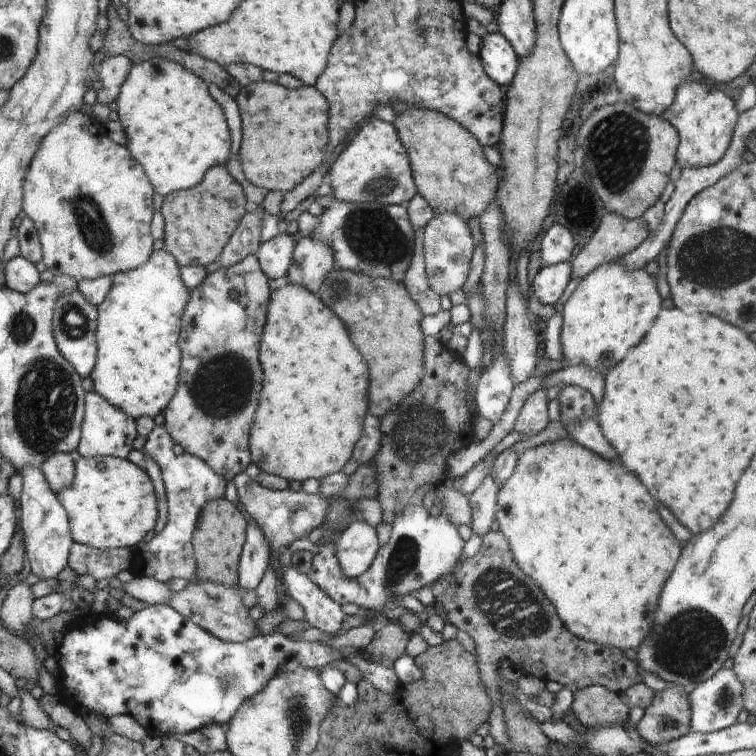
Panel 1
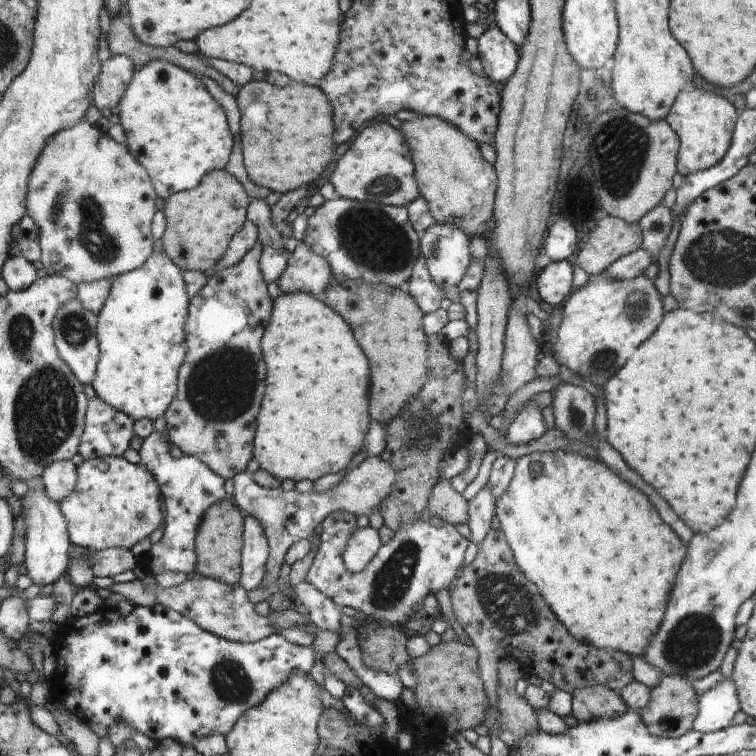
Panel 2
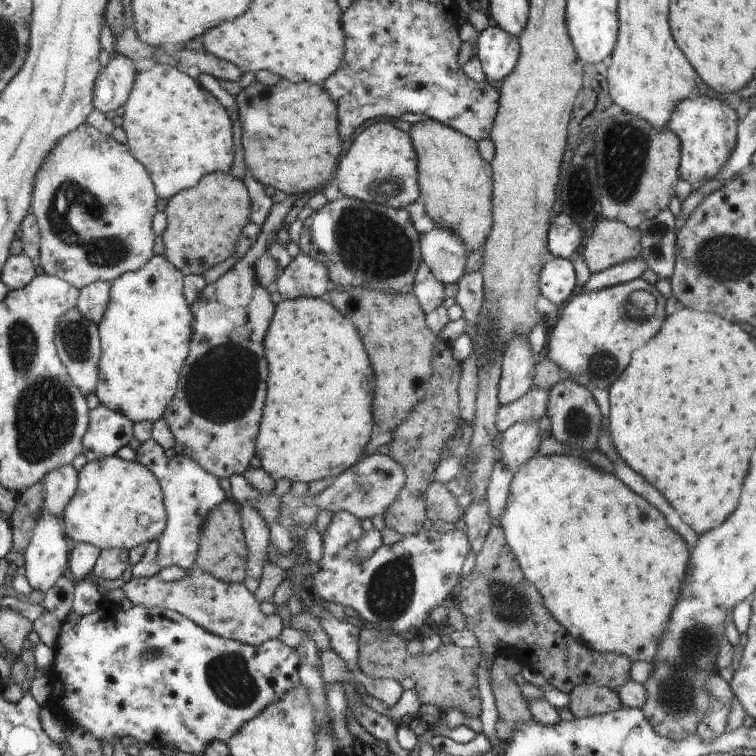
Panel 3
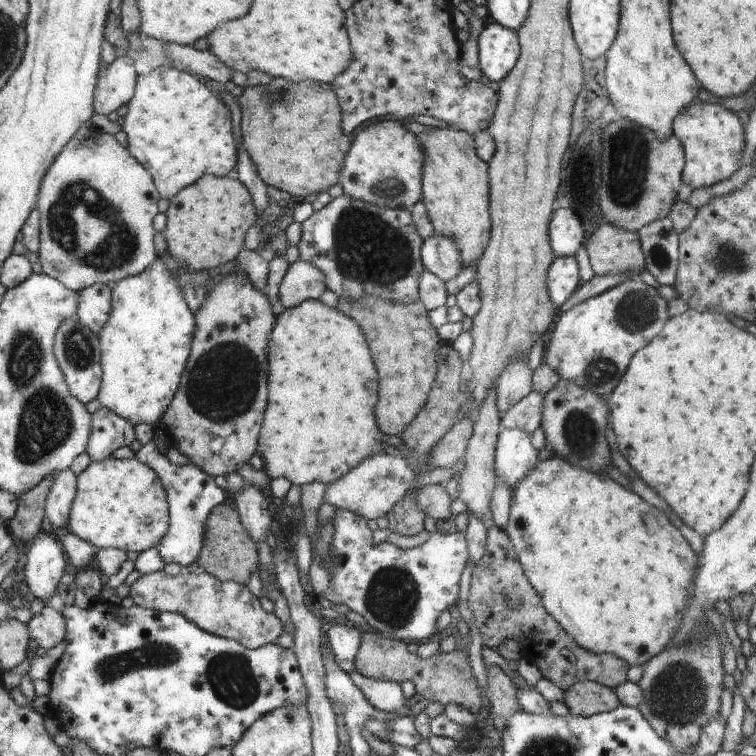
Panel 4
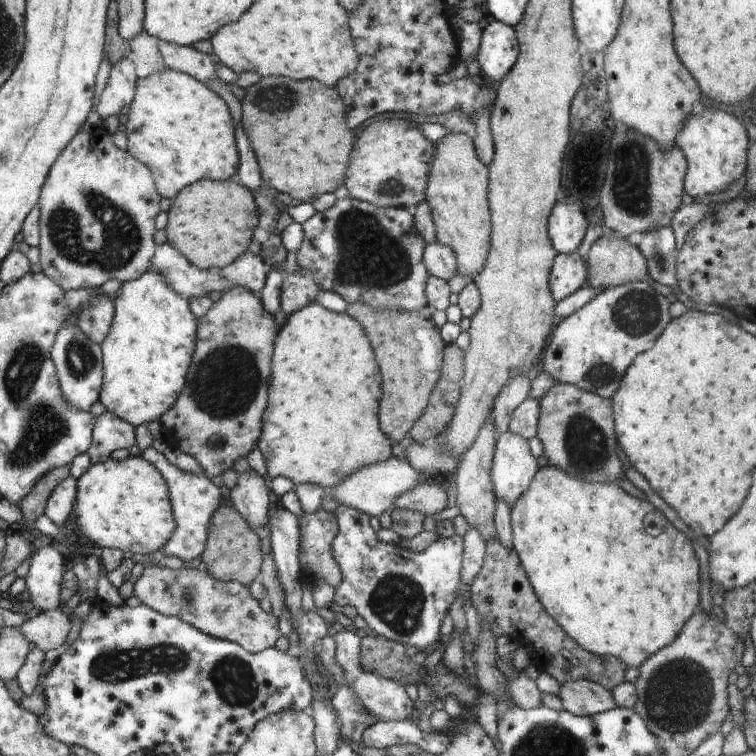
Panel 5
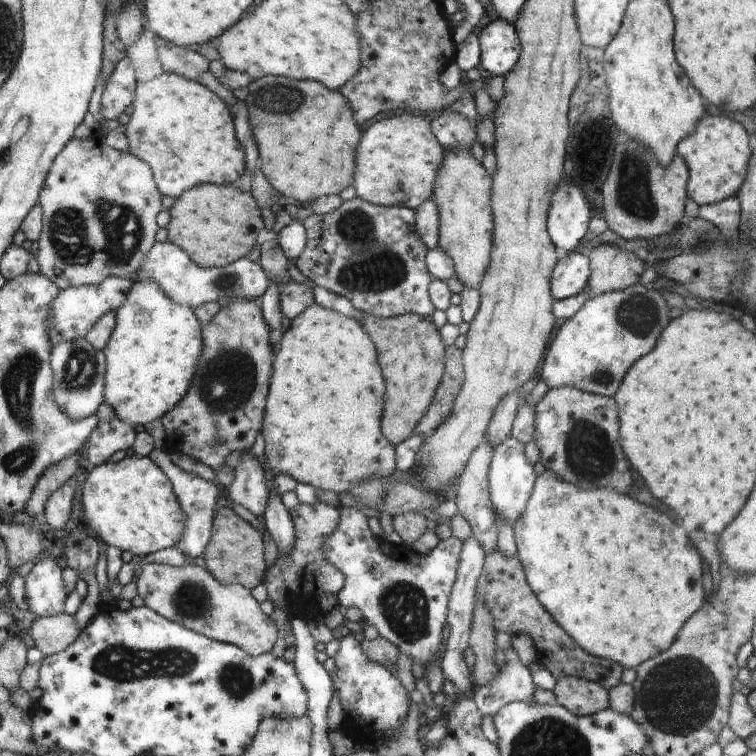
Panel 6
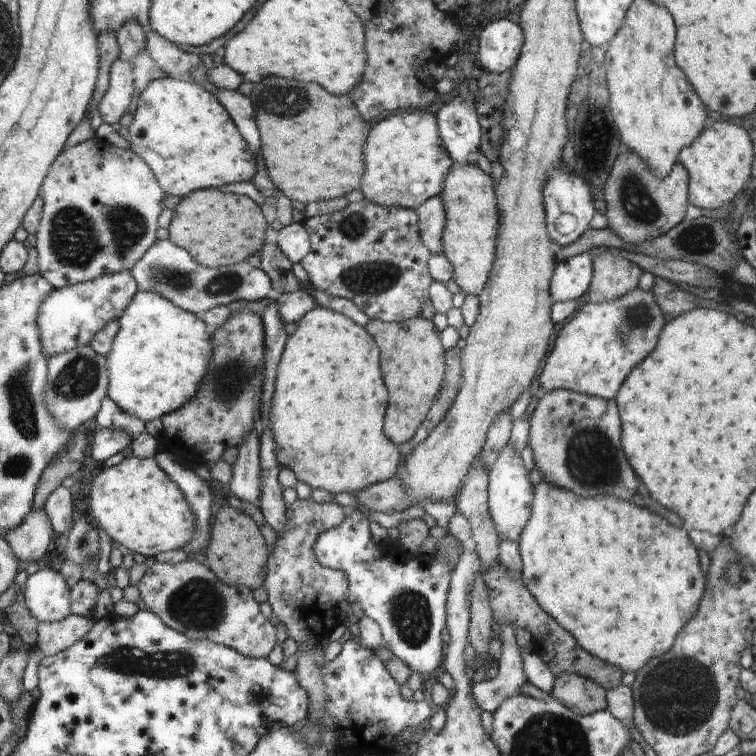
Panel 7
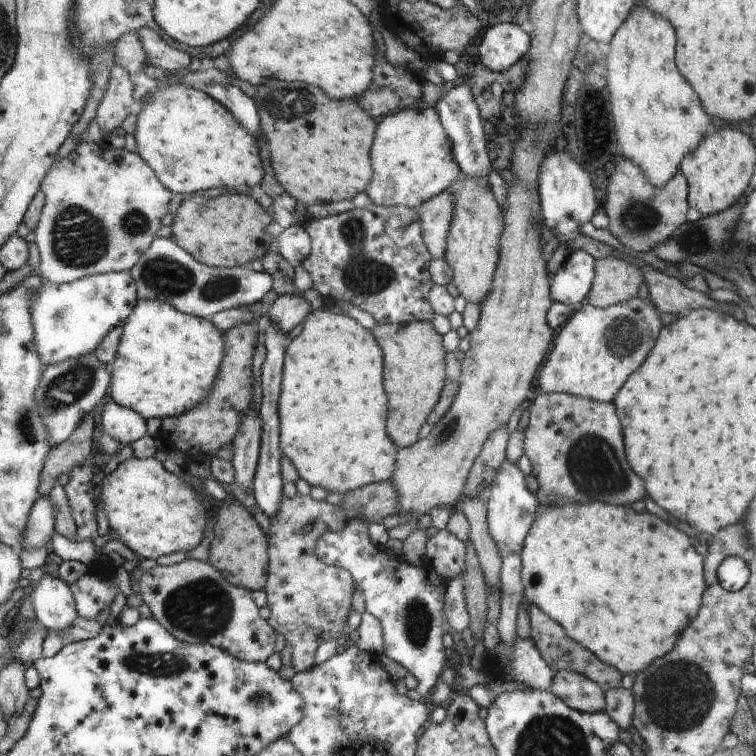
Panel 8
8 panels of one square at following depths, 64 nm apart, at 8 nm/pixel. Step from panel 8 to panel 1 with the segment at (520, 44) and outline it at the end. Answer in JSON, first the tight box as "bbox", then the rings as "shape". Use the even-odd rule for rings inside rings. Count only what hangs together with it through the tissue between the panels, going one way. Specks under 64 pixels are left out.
{"bbox":[478,31,520,88],"shape":[[[499,31],[486,34],[481,40],[478,58],[483,69],[497,86],[508,88],[519,69],[520,60],[514,46]]]}

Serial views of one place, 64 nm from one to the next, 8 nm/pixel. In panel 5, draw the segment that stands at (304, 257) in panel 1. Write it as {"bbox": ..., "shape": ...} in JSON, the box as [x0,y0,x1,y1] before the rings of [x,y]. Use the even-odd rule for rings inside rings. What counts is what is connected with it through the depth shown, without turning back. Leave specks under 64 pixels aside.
{"bbox":[280,271,320,317],"shape":[[[298,271],[293,276],[286,274],[280,287],[281,308],[288,317],[314,301],[320,290],[310,273]]]}

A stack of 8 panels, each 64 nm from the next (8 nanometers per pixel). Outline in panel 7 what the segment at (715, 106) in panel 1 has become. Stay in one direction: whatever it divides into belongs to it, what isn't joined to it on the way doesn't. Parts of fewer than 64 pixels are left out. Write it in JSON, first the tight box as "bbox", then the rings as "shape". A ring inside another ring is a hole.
{"bbox":[679,121,752,210],"shape":[[[713,121],[702,135],[679,154],[680,164],[690,176],[690,199],[702,210],[716,210],[736,200],[738,192],[745,190],[746,182],[752,174],[752,142],[748,132],[730,122]]]}

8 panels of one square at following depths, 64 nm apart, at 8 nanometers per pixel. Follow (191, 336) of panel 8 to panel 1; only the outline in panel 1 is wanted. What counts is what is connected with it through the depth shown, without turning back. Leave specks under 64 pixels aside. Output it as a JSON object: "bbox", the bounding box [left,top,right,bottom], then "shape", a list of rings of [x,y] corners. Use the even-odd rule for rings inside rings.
{"bbox":[94,250,188,420],"shape":[[[166,250],[157,251],[147,264],[133,271],[118,272],[113,276],[112,289],[100,308],[99,358],[94,370],[95,390],[108,398],[115,408],[120,408],[128,416],[140,420],[144,416],[154,418],[175,397],[178,380],[180,380],[181,352],[178,347],[180,335],[180,318],[188,304],[188,288],[184,285],[182,271]]]}

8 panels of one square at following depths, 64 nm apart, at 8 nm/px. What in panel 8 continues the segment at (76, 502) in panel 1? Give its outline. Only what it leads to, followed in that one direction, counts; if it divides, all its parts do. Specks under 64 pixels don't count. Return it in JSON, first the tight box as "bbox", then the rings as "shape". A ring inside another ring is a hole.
{"bbox":[102,457,204,560],"shape":[[[132,457],[118,465],[104,481],[102,499],[108,515],[110,528],[116,530],[122,542],[132,549],[142,560],[158,558],[172,552],[186,552],[200,544],[204,538],[204,507],[198,496],[188,483],[178,475],[164,468],[162,462],[154,457],[139,459]]]}

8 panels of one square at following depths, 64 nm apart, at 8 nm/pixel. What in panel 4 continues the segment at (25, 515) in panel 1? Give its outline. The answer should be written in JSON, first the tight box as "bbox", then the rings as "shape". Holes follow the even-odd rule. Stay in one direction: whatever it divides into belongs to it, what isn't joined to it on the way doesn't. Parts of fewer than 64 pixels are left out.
{"bbox":[24,532,71,603],"shape":[[[40,532],[41,537],[36,539],[34,545],[27,547],[27,564],[24,574],[26,575],[26,585],[34,596],[40,598],[44,603],[47,603],[56,592],[58,586],[62,582],[62,578],[66,576],[66,572],[70,572],[71,565],[66,553],[66,549],[60,544],[60,540],[54,538],[50,533]]]}

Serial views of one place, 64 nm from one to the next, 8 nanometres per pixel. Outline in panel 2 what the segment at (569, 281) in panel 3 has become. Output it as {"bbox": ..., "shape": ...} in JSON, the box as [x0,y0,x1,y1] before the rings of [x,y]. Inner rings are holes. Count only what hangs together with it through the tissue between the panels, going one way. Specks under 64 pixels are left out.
{"bbox":[537,260,572,306],"shape":[[[568,260],[553,262],[539,270],[537,284],[541,300],[558,306],[560,300],[568,296],[572,290],[570,262]]]}

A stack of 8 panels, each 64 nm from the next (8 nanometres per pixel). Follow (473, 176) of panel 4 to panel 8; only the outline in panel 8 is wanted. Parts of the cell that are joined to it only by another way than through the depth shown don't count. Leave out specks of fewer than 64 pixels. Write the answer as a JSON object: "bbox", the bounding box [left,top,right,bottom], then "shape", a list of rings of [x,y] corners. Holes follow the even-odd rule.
{"bbox":[445,176,506,306],"shape":[[[460,176],[450,189],[455,196],[455,216],[451,222],[450,234],[447,236],[445,260],[452,270],[454,278],[451,283],[458,288],[460,295],[468,303],[480,306],[491,295],[495,270],[499,262],[500,239],[506,226],[505,216],[498,202],[494,200],[488,180]]]}

